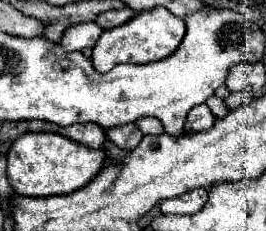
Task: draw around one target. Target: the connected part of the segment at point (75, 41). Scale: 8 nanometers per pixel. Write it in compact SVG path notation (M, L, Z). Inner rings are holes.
M75 23L65 29L59 47L63 47L65 51L81 51L85 47L95 47L101 33L103 29L95 23Z

